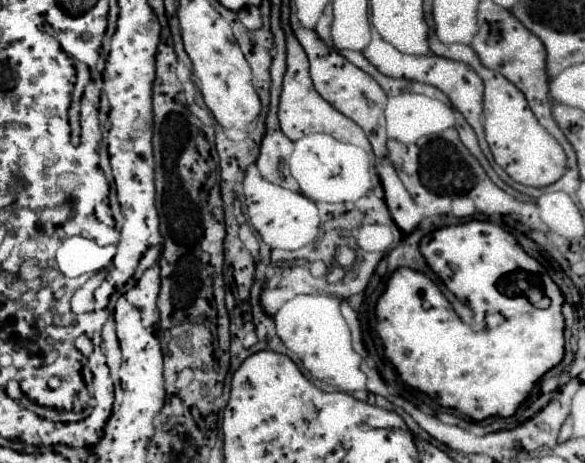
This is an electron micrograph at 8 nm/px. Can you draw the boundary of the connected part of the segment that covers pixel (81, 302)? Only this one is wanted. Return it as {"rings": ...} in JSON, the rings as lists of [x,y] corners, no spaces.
{"rings":[[[72,296],[71,309],[73,313],[87,313],[94,310],[94,296]]]}

